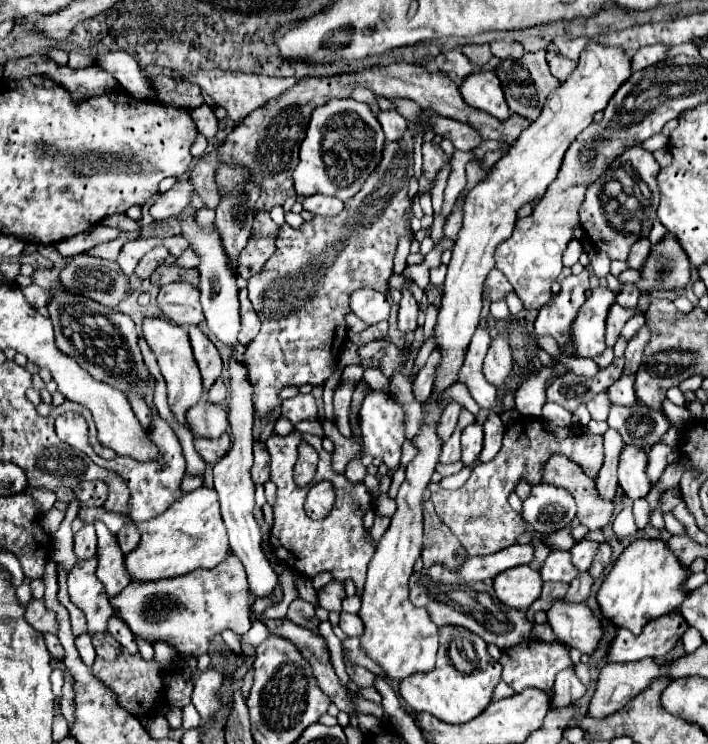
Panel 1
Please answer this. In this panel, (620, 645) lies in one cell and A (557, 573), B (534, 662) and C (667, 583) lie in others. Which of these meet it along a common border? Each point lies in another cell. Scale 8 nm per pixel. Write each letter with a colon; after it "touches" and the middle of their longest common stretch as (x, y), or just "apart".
A: apart
B: apart
C: touches (647, 623)

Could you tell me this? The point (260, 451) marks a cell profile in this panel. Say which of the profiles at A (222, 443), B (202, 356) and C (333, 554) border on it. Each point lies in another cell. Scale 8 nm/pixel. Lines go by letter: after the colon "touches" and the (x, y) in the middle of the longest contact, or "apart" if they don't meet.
A: apart
B: apart
C: touches (270, 459)

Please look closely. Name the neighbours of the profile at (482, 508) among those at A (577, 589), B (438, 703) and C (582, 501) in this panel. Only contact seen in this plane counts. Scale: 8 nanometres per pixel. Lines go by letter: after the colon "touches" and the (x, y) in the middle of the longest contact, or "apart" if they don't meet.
A: apart
B: apart
C: touches (569, 460)

